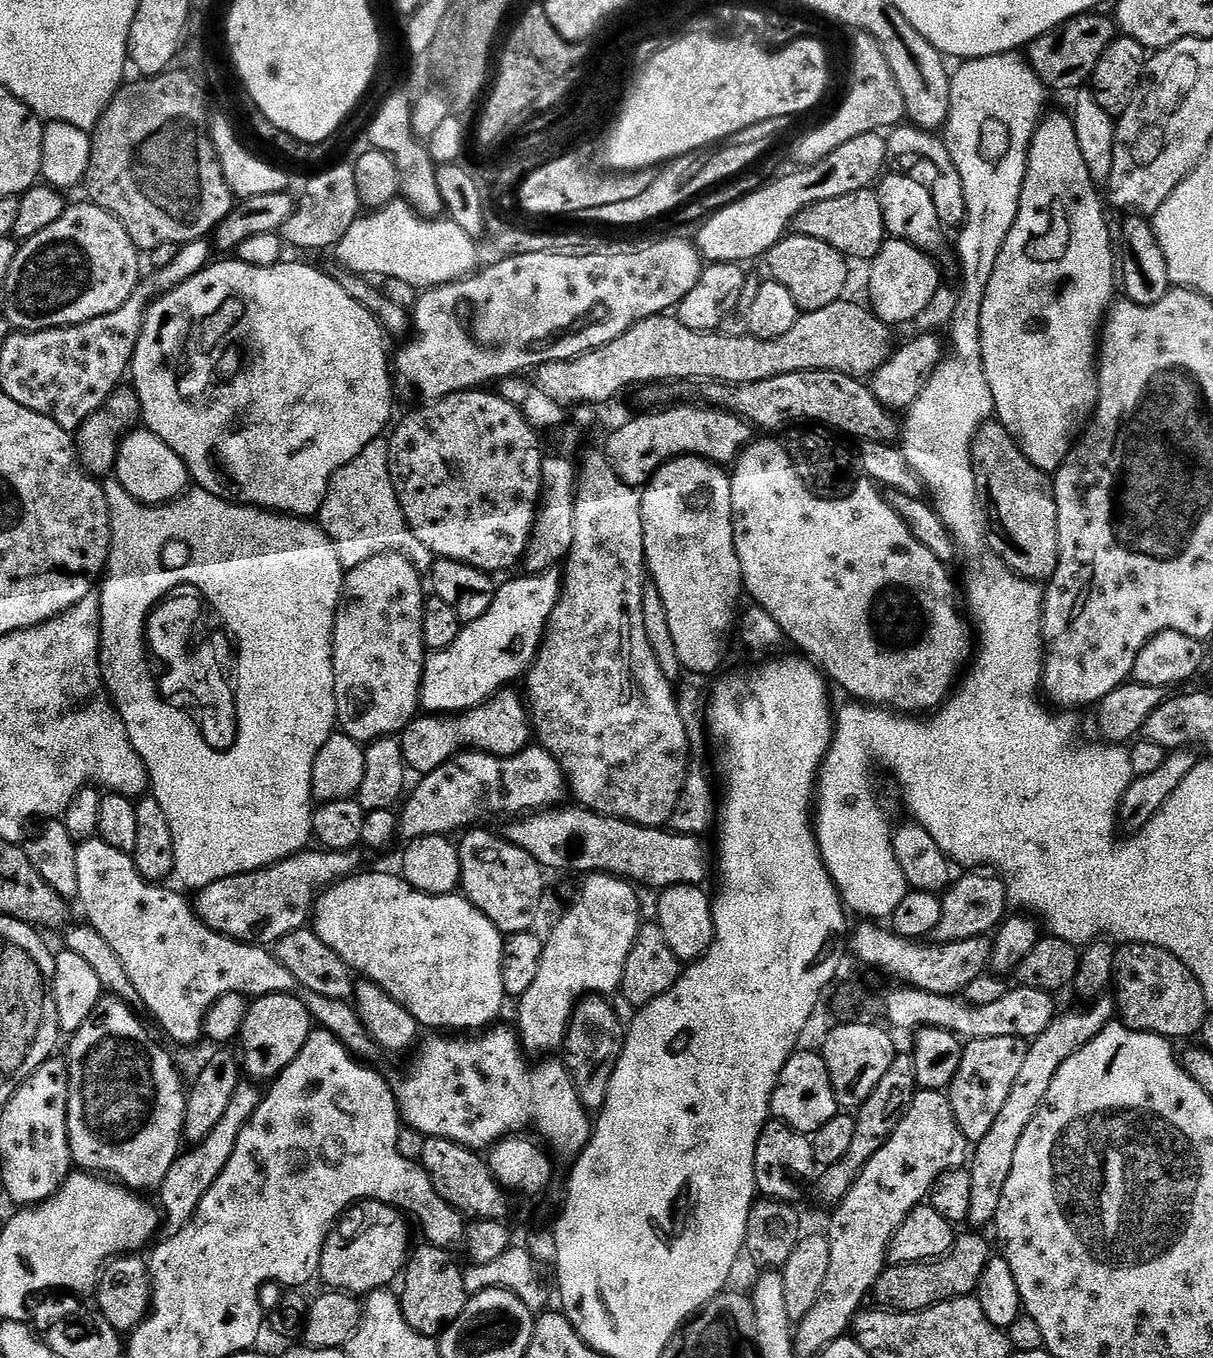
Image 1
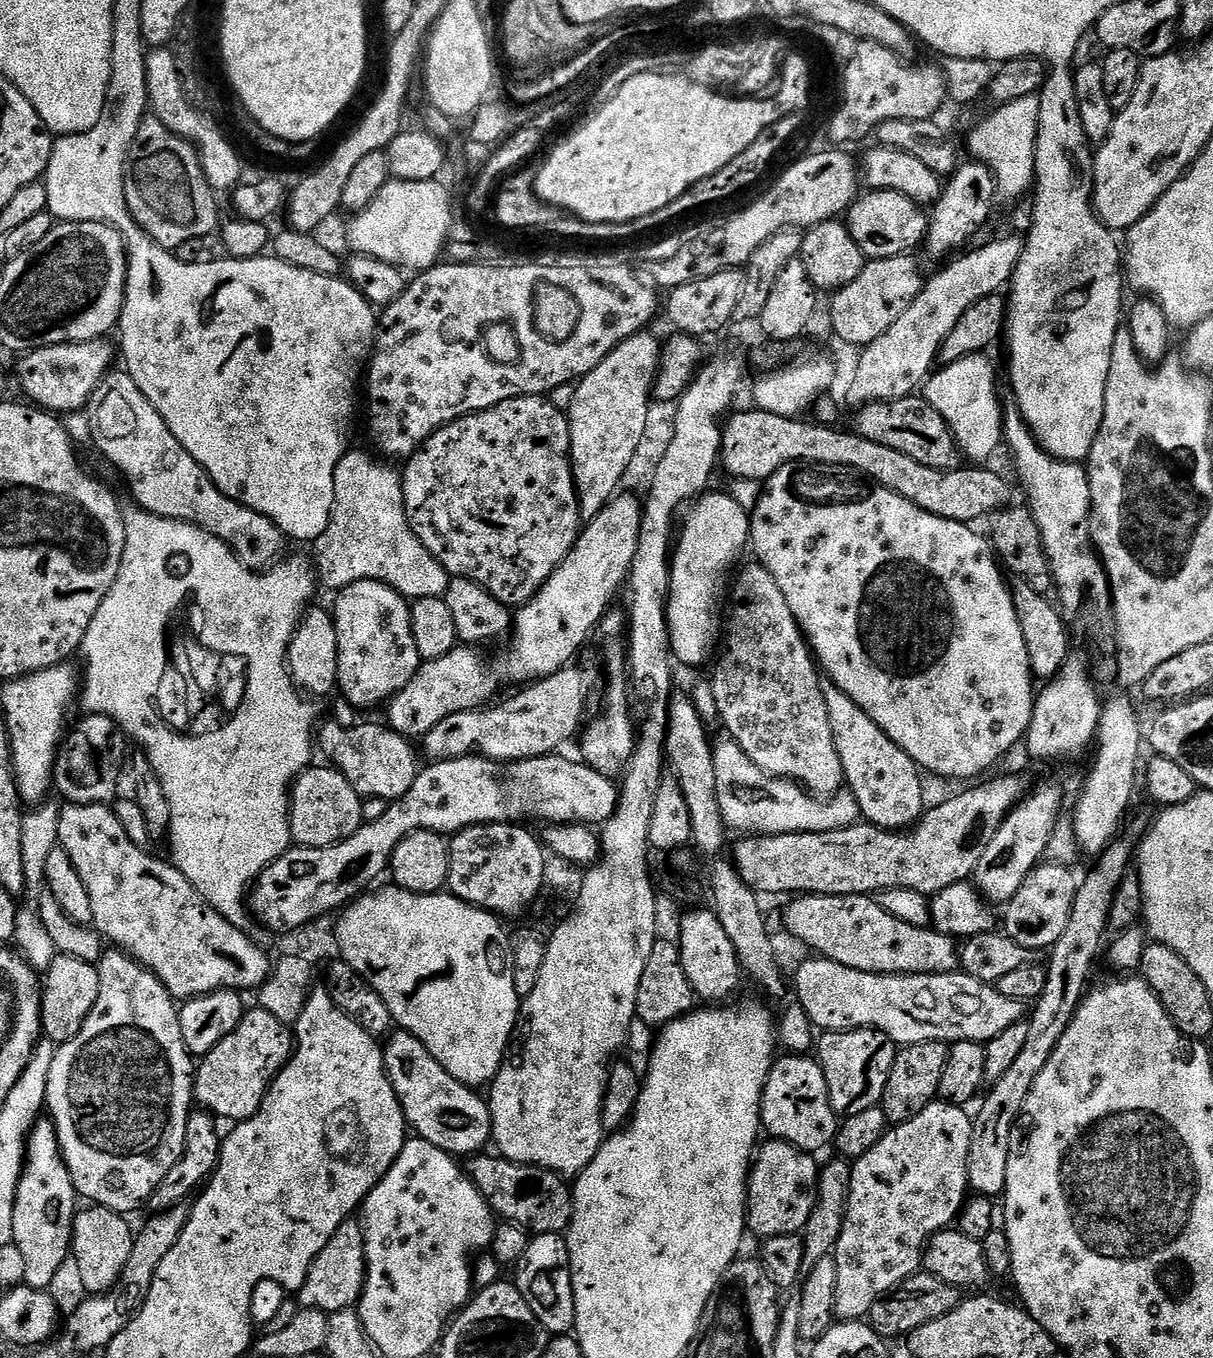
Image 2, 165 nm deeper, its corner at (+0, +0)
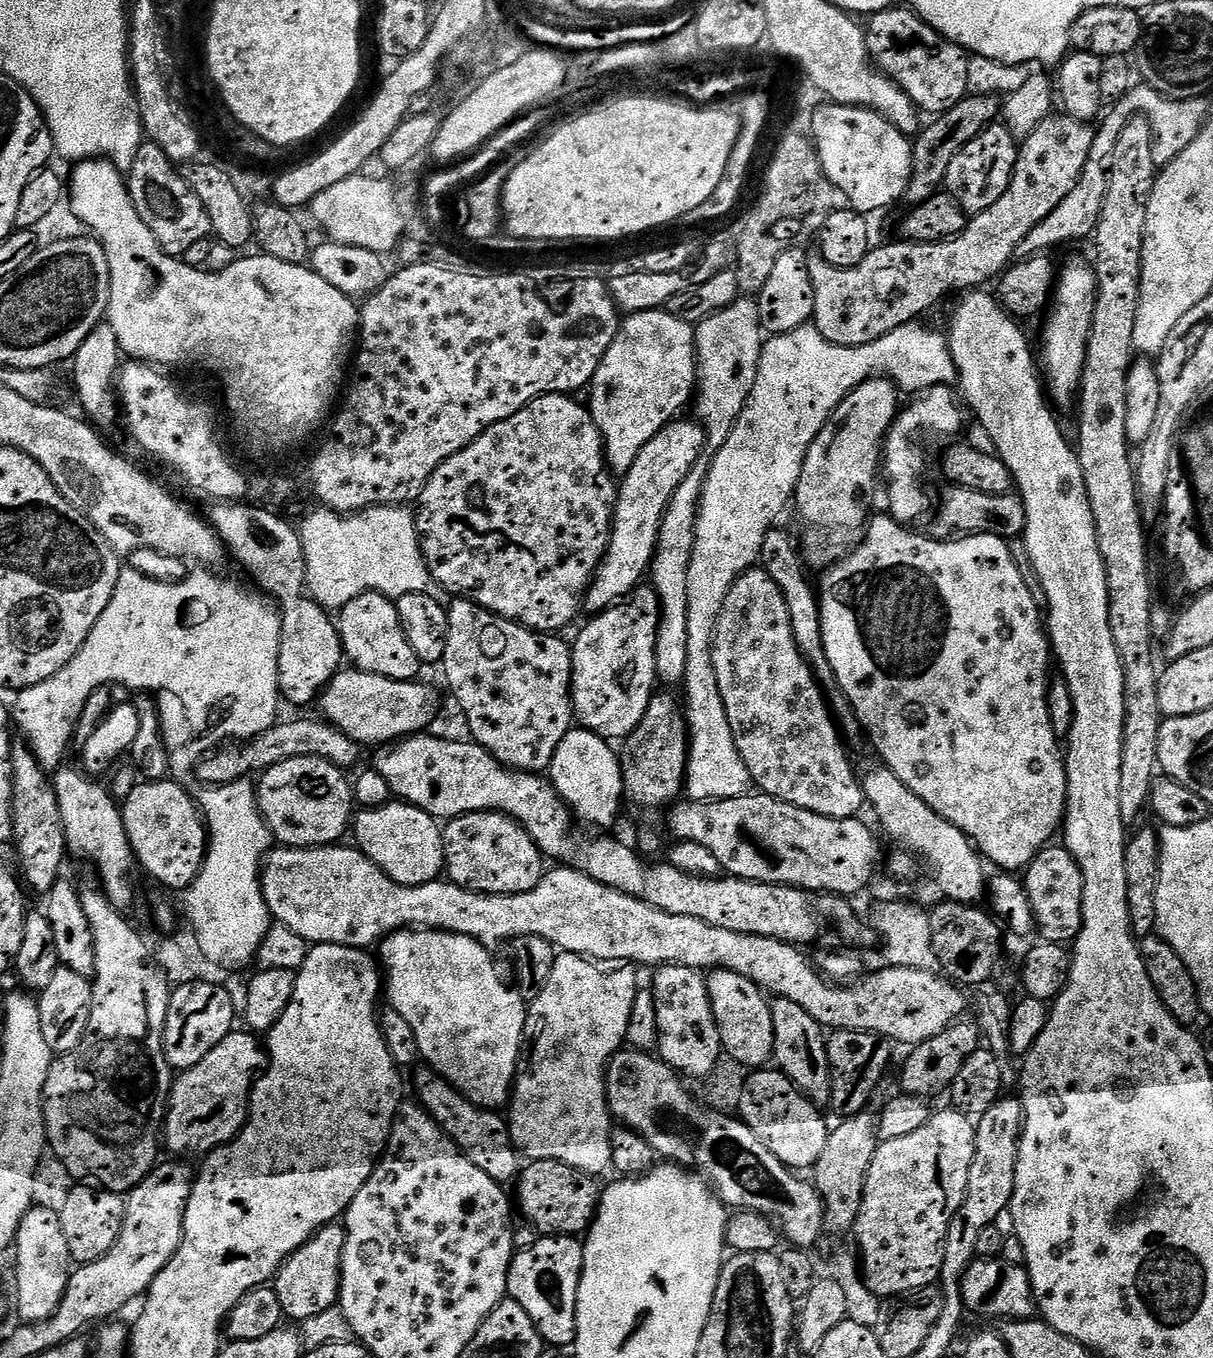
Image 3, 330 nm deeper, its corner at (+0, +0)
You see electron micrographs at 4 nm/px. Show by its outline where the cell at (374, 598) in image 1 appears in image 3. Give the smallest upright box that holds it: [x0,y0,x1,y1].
[338,592,422,680]

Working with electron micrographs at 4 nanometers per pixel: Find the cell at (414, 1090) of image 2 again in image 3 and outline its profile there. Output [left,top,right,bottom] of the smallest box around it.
[415,1066,522,1186]

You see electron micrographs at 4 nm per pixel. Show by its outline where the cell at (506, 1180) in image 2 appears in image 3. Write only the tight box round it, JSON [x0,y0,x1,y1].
[514,1160,602,1237]

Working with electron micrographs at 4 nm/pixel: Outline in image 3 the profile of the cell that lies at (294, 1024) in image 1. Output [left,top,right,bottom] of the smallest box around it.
[163,1030,266,1158]

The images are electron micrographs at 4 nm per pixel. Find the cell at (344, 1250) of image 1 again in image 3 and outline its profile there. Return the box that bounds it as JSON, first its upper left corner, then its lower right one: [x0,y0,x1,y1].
[274,1223,346,1322]

